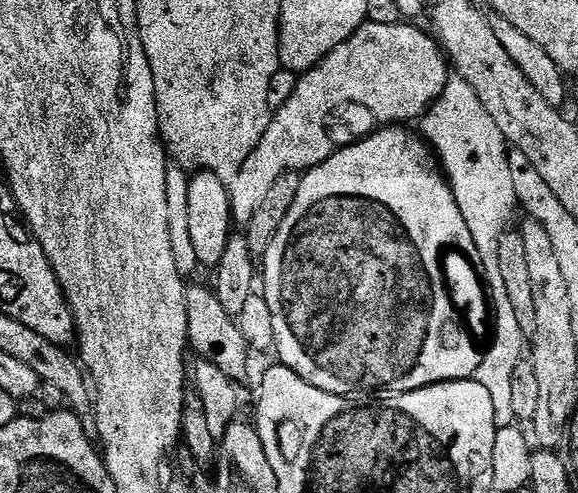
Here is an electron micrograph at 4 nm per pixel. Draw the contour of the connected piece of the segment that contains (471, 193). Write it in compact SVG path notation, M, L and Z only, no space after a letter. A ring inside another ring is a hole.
M458 75L449 76L442 95L432 102L419 125L419 132L430 146L443 176L452 188L458 211L462 211L462 219L466 219L466 227L470 227L470 236L474 238L474 244L482 255L482 267L486 271L496 308L496 332L492 335L474 380L490 391L490 403L494 403L497 426L511 425L516 421L516 416L510 396L510 383L514 379L514 367L522 364L523 357L520 356L526 353L526 334L514 315L510 295L506 295L502 270L498 267L498 239L509 228L508 220L512 212L518 209L514 179L510 175L510 146L498 123L494 123L490 116L490 111L482 107L482 99L474 95L474 87L470 87L470 83Z

